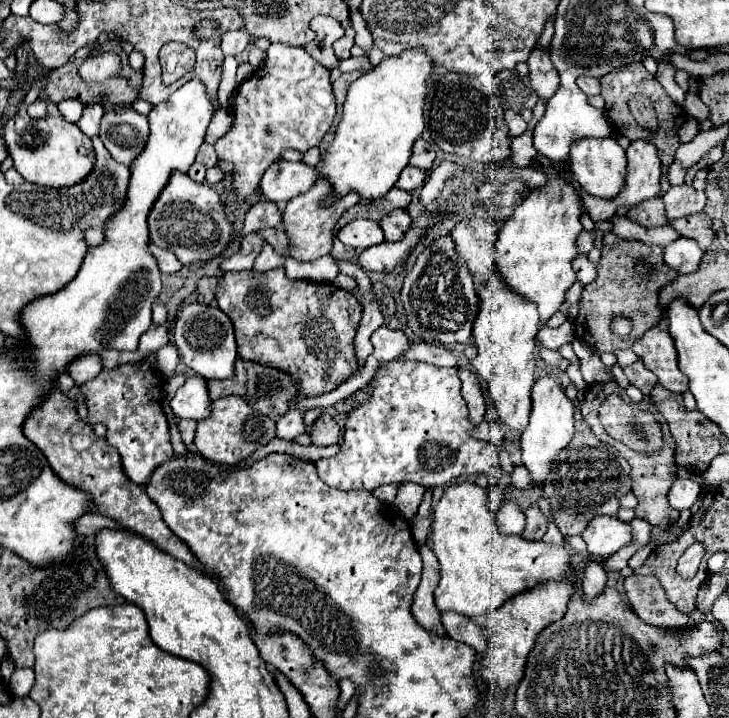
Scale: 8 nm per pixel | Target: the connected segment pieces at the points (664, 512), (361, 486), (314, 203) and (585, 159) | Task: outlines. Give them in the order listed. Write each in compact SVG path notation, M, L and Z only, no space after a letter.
M663 448L661 452L655 454L633 454L629 450L627 454L631 468L631 480L633 480L633 494L637 496L639 504L635 508L635 516L647 520L651 526L669 526L679 518L679 512L673 510L667 502L667 492L671 484L677 480L677 464L675 464L675 450L673 448Z
M391 360L383 362L371 384L371 394L367 402L355 406L347 414L345 434L341 450L331 460L317 460L315 466L319 470L319 478L329 486L339 490L367 490L373 492L383 484L401 484L401 482L417 482L427 488L445 486L459 476L483 474L495 466L499 466L499 452L489 442L473 438L471 432L475 424L469 420L467 404L461 396L461 380L457 376L457 368L439 368L427 362L409 362L409 360Z
M319 178L309 192L305 192L305 194L301 194L301 196L287 202L287 208L283 212L283 224L285 224L287 236L293 244L293 250L289 252L293 258L297 258L301 262L313 262L313 260L317 260L325 254L331 254L333 238L335 238L335 226L337 226L339 218L343 216L343 212L347 208L361 202L357 192L349 192L349 194L337 198L335 202L325 204L325 200L329 200L331 196L333 196L331 184L325 178Z
M583 138L577 140L569 152L569 170L573 172L579 186L595 198L611 200L623 190L625 166L627 166L625 150L617 144L615 138Z

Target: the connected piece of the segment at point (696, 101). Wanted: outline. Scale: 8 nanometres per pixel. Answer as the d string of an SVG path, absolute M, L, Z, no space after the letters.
M695 90L687 92L687 98L685 98L683 106L685 106L687 114L693 116L695 120L699 120L699 122L703 122L703 120L709 118L709 108L703 104L703 100L699 98L699 94Z

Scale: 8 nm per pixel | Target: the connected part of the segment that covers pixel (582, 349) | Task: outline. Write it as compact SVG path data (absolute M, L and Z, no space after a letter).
M581 340L573 342L573 350L577 354L577 358L581 360L581 372L583 372L583 380L587 384L599 384L599 382L609 382L613 378L611 370L607 366L603 366L603 362L599 360L599 352L591 350L589 346L585 346Z

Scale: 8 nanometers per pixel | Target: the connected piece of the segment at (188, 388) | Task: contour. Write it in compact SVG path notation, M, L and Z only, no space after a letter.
M191 376L177 390L171 400L171 408L179 418L203 420L211 414L211 398L207 390L207 380L201 376Z

